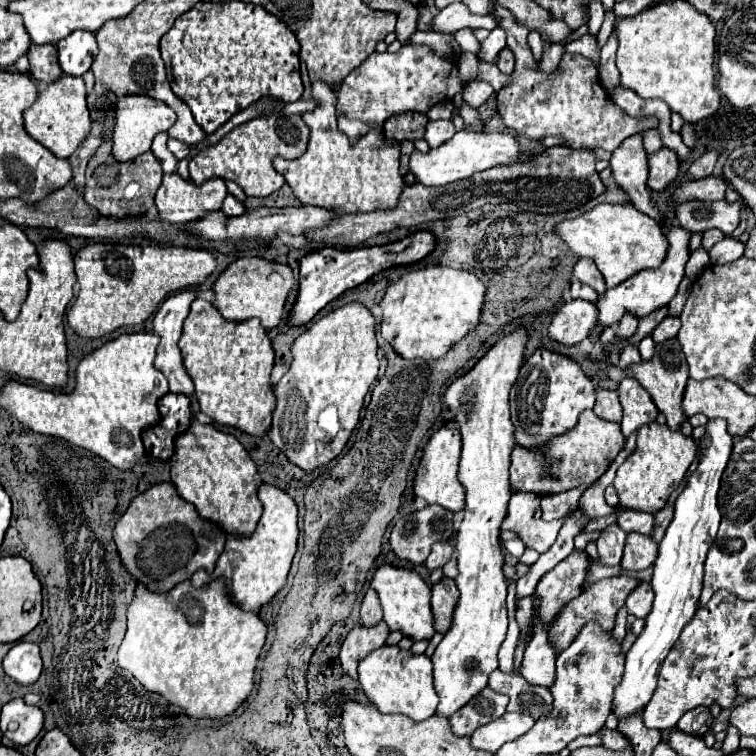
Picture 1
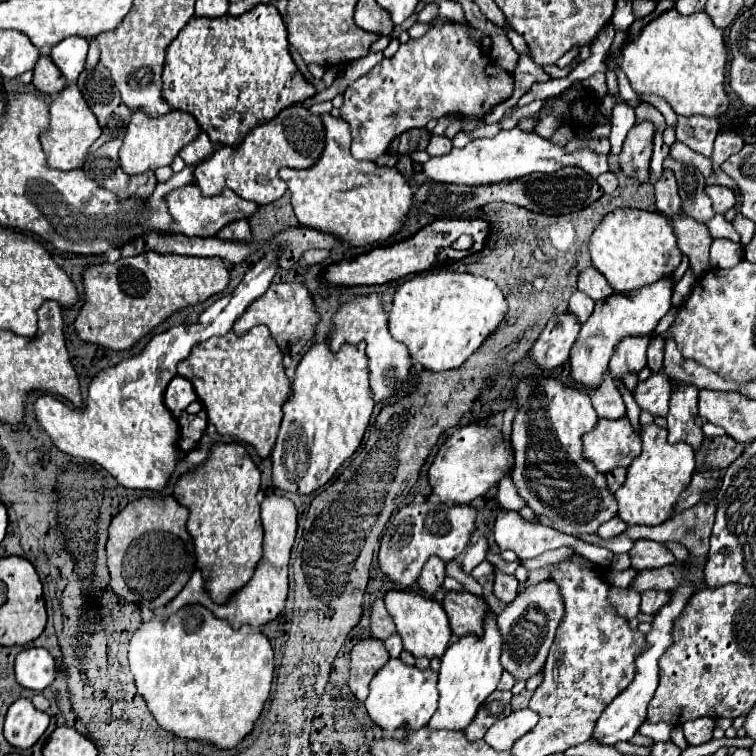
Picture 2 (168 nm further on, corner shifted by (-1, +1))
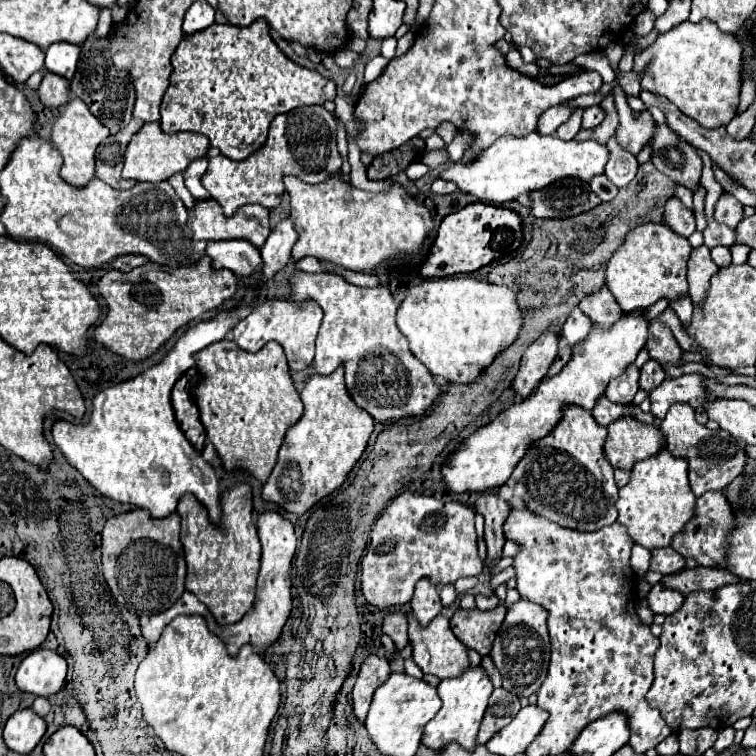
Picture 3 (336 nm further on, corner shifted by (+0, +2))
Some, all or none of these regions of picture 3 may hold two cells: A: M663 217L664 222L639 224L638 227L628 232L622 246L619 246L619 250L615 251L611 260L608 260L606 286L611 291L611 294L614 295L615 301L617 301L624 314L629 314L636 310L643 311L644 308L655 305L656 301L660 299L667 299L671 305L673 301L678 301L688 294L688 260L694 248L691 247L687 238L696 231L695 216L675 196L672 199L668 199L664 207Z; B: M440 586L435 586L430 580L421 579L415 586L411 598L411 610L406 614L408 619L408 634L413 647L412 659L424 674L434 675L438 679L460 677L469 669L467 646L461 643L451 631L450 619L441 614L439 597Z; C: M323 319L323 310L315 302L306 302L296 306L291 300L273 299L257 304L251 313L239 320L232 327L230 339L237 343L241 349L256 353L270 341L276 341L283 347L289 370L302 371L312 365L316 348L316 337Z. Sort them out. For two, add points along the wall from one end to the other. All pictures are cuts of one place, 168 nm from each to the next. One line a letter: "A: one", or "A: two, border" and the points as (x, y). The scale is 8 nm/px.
A: two, border (664, 221), (675, 233), (686, 238)
B: two, border (411, 612), (412, 616), (421, 625), (425, 625), (440, 614)
C: one

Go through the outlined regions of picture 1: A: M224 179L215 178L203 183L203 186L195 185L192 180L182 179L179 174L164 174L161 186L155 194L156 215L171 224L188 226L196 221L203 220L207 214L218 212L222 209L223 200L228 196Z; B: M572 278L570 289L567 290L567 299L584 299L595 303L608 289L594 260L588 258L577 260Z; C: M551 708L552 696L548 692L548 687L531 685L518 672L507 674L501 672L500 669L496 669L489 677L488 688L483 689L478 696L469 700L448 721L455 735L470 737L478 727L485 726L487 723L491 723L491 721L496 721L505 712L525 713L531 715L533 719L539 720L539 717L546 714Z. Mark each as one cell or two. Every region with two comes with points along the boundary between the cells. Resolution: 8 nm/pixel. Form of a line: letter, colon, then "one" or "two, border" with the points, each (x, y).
A: one
B: two, border (573, 279), (587, 284), (600, 295)
C: two, border (488, 688), (506, 695), (508, 699), (505, 707), (506, 711)

